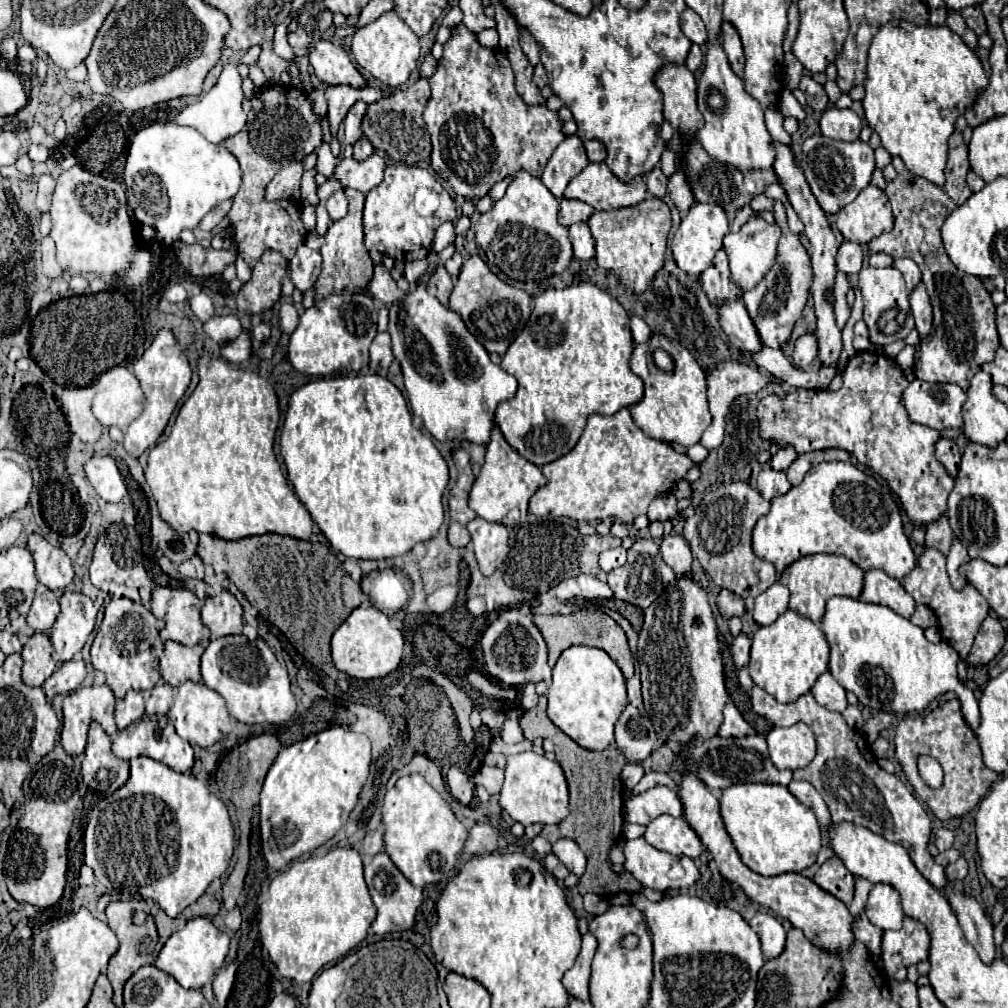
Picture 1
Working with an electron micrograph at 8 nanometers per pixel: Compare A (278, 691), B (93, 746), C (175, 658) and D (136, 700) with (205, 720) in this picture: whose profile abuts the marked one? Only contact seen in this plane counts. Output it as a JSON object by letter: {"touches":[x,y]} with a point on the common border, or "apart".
{"A":{"touches":[219,695]},"B":"apart","C":{"touches":[186,681]},"D":"apart"}

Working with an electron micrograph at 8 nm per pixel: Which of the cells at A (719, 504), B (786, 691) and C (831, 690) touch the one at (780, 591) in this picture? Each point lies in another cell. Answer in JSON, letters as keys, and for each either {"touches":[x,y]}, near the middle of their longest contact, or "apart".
{"A":{"touches":[766,589]},"B":{"touches":[775,620]},"C":"apart"}

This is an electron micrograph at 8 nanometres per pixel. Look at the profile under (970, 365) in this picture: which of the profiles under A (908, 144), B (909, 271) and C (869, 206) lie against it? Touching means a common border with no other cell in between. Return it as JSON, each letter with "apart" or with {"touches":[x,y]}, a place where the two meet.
{"A":{"touches":[924,177]},"B":{"touches":[915,263]},"C":{"touches":[893,217]}}

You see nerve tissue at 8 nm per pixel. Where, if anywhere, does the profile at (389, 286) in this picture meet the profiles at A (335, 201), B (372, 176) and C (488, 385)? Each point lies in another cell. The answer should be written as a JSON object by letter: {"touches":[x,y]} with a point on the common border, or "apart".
{"A":"apart","B":"apart","C":{"touches":[398,298]}}

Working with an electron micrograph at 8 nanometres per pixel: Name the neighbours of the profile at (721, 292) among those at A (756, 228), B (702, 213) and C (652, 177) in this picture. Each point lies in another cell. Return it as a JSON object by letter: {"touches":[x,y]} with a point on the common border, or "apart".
{"A":{"touches":[730,271]},"B":{"touches":[711,263]},"C":"apart"}

